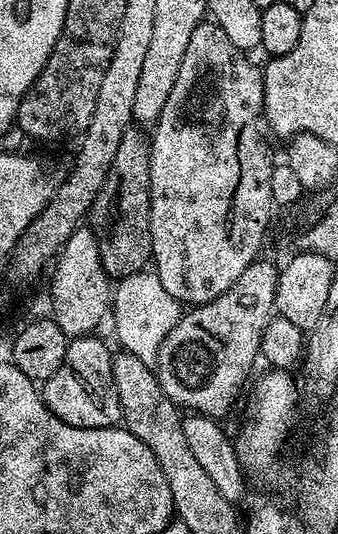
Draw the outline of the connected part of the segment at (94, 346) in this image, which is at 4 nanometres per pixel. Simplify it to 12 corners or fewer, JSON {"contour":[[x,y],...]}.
{"contour":[[90,334],[70,339],[39,388],[73,428],[123,420],[114,353]]}

